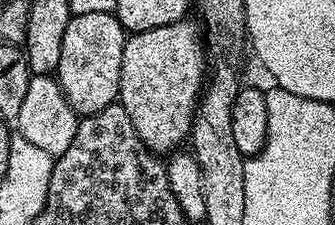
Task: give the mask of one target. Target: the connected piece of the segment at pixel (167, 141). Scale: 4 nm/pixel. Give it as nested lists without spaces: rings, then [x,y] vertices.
[[[185,20],[162,28],[150,28],[124,40],[118,102],[123,106],[126,116],[130,116],[134,132],[138,132],[149,150],[160,156],[175,151],[183,143],[180,141],[183,138],[185,141],[191,135],[192,117],[196,115],[196,103],[200,101],[200,91],[206,81],[206,47],[202,41],[201,27],[193,22]]]

